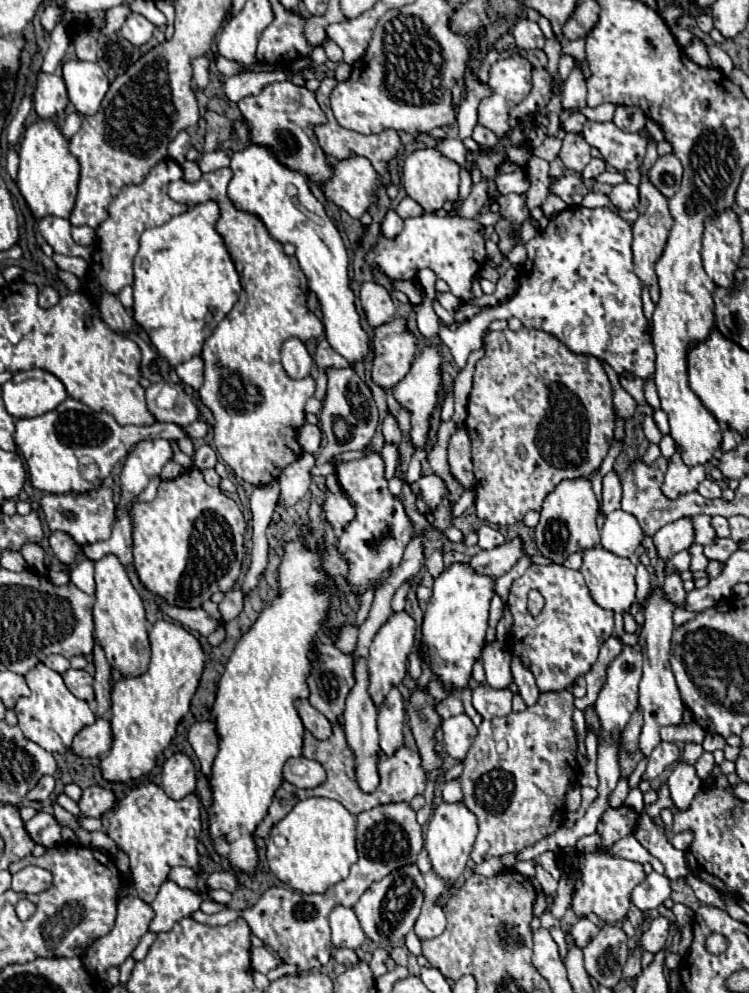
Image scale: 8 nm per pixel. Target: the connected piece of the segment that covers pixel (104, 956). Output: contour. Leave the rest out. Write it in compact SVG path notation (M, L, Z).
M130 894L130 896L122 898L122 900L118 902L118 916L116 916L114 928L112 928L106 936L98 938L98 940L84 952L84 956L82 956L84 968L86 968L88 972L92 972L92 974L94 974L94 970L96 970L96 974L102 974L102 972L108 970L110 966L120 966L120 964L130 956L130 952L136 948L136 944L140 942L140 938L148 932L148 926L150 926L150 922L152 922L152 918L154 918L154 910L152 910L150 904L142 902L142 898L138 898L136 894Z

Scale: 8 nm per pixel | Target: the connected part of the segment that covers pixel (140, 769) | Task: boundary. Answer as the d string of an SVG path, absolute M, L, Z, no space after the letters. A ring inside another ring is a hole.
M158 620L150 630L150 644L152 644L152 658L150 666L140 676L122 676L112 686L112 732L114 732L114 744L106 758L102 758L102 776L110 782L128 782L132 778L148 774L154 764L156 756L172 742L176 736L178 722L188 714L190 700L198 688L198 680L204 670L204 650L196 636L192 636L184 626L178 622Z

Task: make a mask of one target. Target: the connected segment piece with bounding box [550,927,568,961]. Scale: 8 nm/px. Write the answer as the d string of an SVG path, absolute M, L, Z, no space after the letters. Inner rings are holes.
M552 928L550 930L550 934L553 937L553 939L555 940L555 942L557 943L558 947L559 947L559 952L561 955L562 960L565 960L566 954L567 954L567 943L565 940L565 934L563 933L563 931L561 930L561 928Z

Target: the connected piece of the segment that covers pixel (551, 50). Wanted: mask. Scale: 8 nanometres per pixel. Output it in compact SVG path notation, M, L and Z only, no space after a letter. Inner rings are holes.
M548 40L546 46L544 46L544 52L548 56L548 66L546 70L550 72L552 76L552 82L556 86L556 66L558 66L558 60L560 60L560 42L558 40Z

